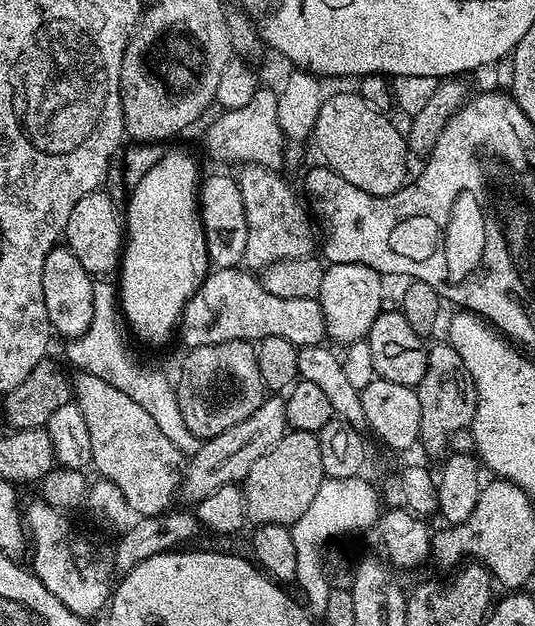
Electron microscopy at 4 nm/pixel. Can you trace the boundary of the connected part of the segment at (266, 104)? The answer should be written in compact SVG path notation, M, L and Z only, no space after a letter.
M258 88L254 92L254 97L250 104L245 104L242 108L234 108L217 113L217 118L208 126L208 131L204 134L204 146L208 149L208 154L212 158L217 158L220 162L240 162L244 166L261 166L267 170L279 171L280 165L285 165L286 141L282 128L278 124L278 98L277 91L264 90Z

